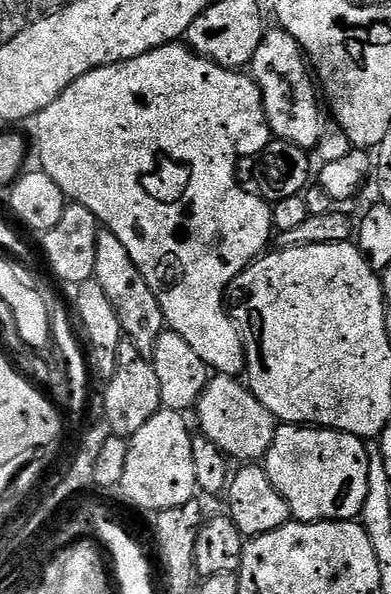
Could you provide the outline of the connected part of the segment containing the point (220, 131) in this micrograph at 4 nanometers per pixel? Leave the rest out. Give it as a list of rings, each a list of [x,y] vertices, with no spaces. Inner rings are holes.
[[[181,41],[170,42],[167,46],[157,46],[152,52],[144,52],[142,56],[136,56],[132,60],[114,62],[110,66],[101,66],[80,76],[59,98],[52,100],[48,108],[38,111],[37,122],[38,158],[42,161],[41,169],[49,178],[56,180],[56,184],[69,201],[84,204],[84,208],[88,208],[88,212],[96,215],[99,223],[114,233],[116,240],[120,240],[124,248],[128,248],[128,256],[132,256],[132,264],[140,268],[140,276],[148,280],[148,288],[152,288],[160,304],[162,315],[166,317],[166,326],[180,336],[184,336],[184,340],[188,340],[188,345],[196,352],[196,356],[200,356],[200,360],[204,360],[204,364],[209,366],[214,374],[241,375],[246,368],[244,334],[234,327],[233,320],[226,315],[226,310],[222,307],[222,297],[226,294],[226,285],[233,278],[235,281],[242,271],[271,245],[269,242],[272,242],[274,230],[271,203],[257,192],[249,194],[238,183],[238,146],[242,146],[244,153],[257,156],[272,140],[268,120],[264,116],[260,88],[249,73],[238,68],[218,66],[201,54],[195,54]]]

